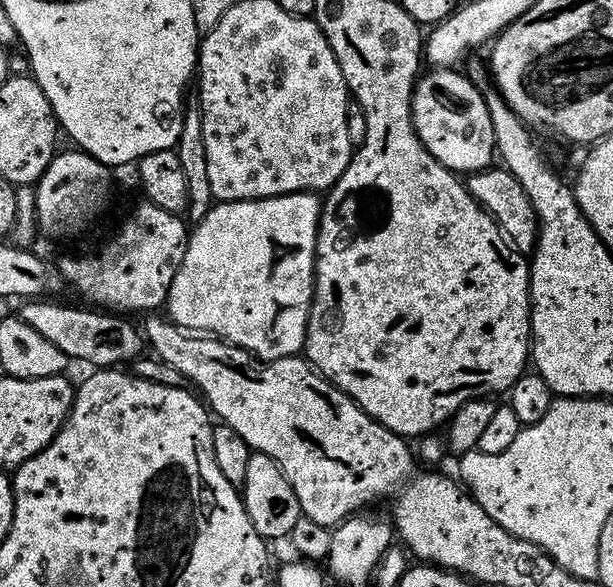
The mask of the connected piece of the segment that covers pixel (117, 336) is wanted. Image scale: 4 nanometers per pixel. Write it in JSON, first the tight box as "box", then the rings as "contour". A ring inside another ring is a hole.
{"box":[19,300,147,368],"contour":[[[29,300],[24,303],[25,306],[19,310],[19,317],[27,324],[31,324],[31,328],[35,328],[35,332],[39,332],[39,336],[51,340],[51,344],[55,344],[55,348],[59,348],[59,352],[63,352],[74,363],[86,362],[89,368],[121,368],[126,364],[132,364],[146,353],[147,343],[143,337],[142,331],[137,330],[128,322],[128,317],[122,316],[117,312],[106,312],[101,308],[88,308],[84,310],[81,306],[68,306],[65,302],[41,302],[45,300]]]}

